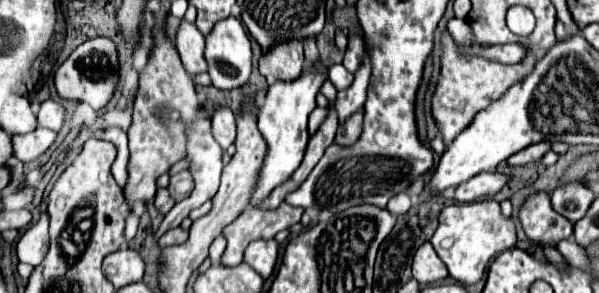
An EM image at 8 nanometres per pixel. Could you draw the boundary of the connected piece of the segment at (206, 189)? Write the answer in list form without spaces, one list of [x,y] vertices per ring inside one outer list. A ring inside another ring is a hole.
[[[204,109],[200,111],[200,117],[198,117],[192,125],[188,125],[188,159],[190,159],[190,157],[192,157],[190,171],[192,171],[192,177],[194,177],[196,187],[194,187],[194,191],[192,191],[192,195],[190,195],[188,199],[176,203],[174,209],[164,217],[160,229],[156,231],[156,239],[158,239],[160,235],[164,235],[168,229],[178,227],[178,225],[182,223],[182,219],[184,219],[192,209],[196,209],[196,207],[200,207],[202,203],[210,201],[210,199],[216,195],[218,187],[220,187],[220,175],[222,175],[222,167],[224,167],[224,165],[222,165],[222,147],[214,141],[212,133],[210,133],[210,117],[204,113]]]

